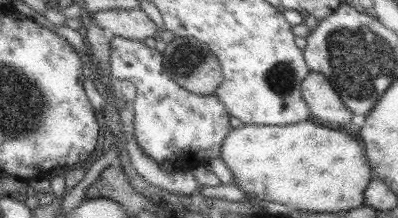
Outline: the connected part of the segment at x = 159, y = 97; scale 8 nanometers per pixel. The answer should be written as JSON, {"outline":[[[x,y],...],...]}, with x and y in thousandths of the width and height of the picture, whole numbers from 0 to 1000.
{"outline":[[[271,156],[274,257],[271,344],[281,367],[317,362],[337,399],[342,436],[334,468],[337,642],[344,670],[387,743],[425,739],[430,748],[523,748],[528,729],[553,720],[553,679],[563,628],[583,601],[578,532],[535,431],[495,436],[467,417],[447,390],[410,312],[405,243],[387,220],[372,220],[359,193],[312,179],[286,156]]]}

